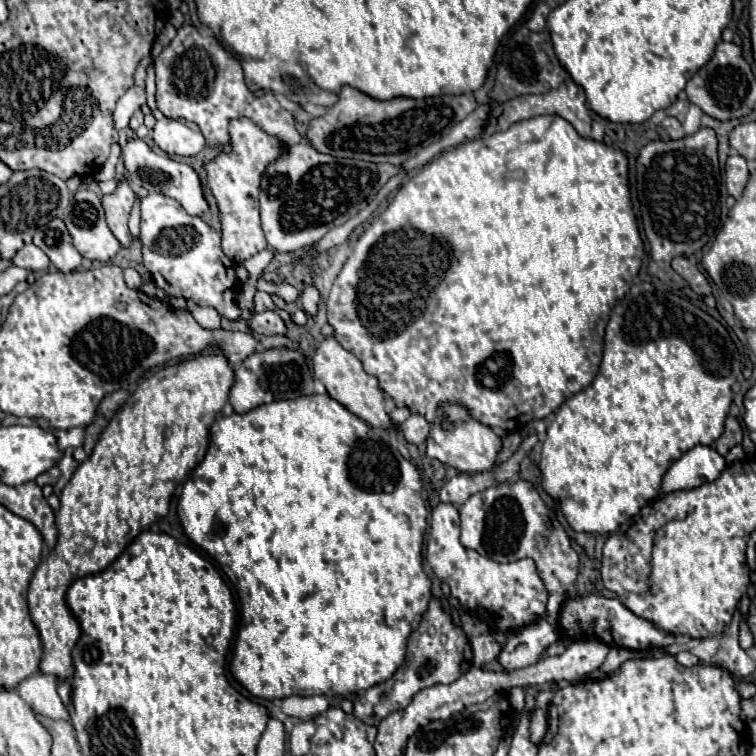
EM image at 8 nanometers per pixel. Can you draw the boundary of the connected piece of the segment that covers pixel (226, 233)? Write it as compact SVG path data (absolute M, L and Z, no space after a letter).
M238 118L230 122L230 140L232 152L220 152L214 160L206 164L208 184L212 194L218 200L220 214L222 214L222 250L224 254L240 264L246 258L252 258L256 252L268 248L264 232L260 228L258 212L258 190L260 178L266 166L282 154L282 142L274 136L260 130L248 118Z

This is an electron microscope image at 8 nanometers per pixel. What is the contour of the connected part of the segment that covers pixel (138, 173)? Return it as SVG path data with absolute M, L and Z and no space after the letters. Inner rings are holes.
M132 138L128 140L124 146L122 146L122 154L124 154L124 164L126 164L126 176L132 184L136 186L142 186L146 188L148 192L156 192L156 194L164 194L168 198L174 198L178 200L184 210L192 216L204 216L208 214L210 206L204 198L204 192L202 192L202 184L200 184L200 176L198 172L188 166L188 164L180 164L180 162L174 162L172 158L168 158L166 154L156 154L150 150L150 146L140 140L140 138Z

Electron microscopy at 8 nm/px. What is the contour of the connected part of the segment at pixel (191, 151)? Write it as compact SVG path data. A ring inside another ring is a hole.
M158 116L152 130L154 144L170 156L196 156L204 148L204 136L194 122Z

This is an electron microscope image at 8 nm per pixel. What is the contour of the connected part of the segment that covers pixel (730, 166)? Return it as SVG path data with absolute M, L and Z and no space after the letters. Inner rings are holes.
M738 154L728 156L728 160L726 160L726 188L728 188L728 194L732 194L734 198L740 198L742 192L744 192L746 182L748 182L746 160Z

